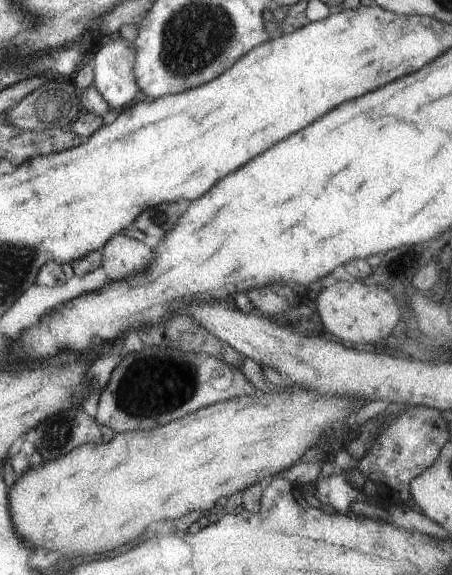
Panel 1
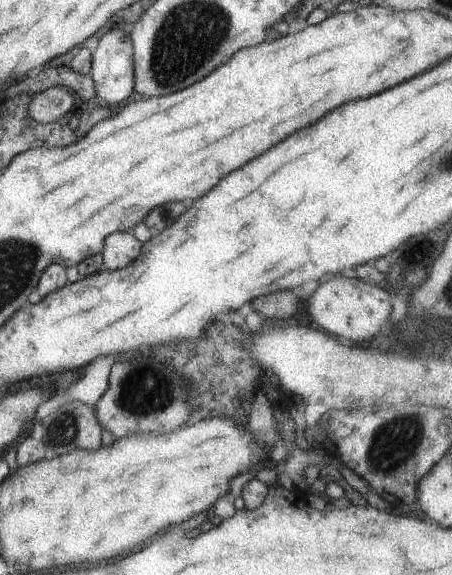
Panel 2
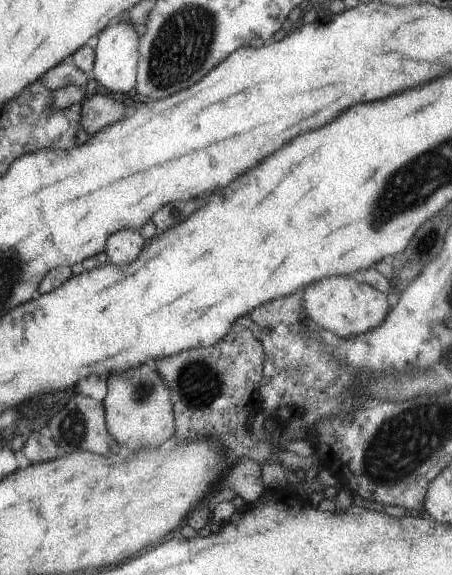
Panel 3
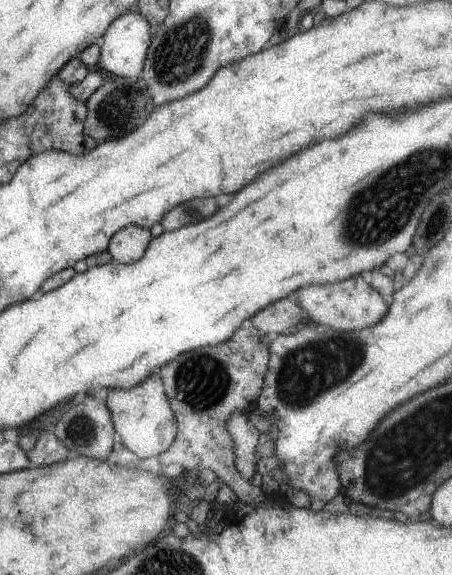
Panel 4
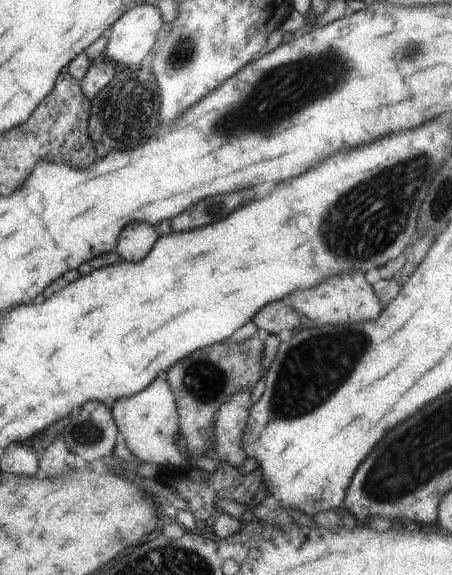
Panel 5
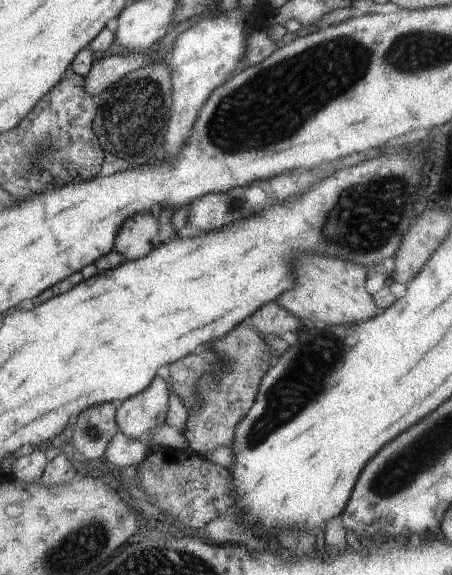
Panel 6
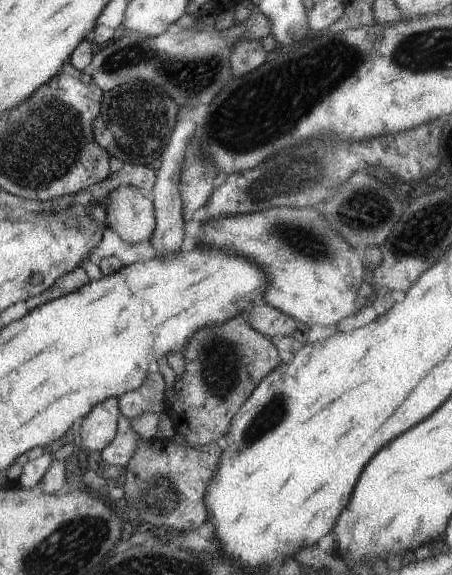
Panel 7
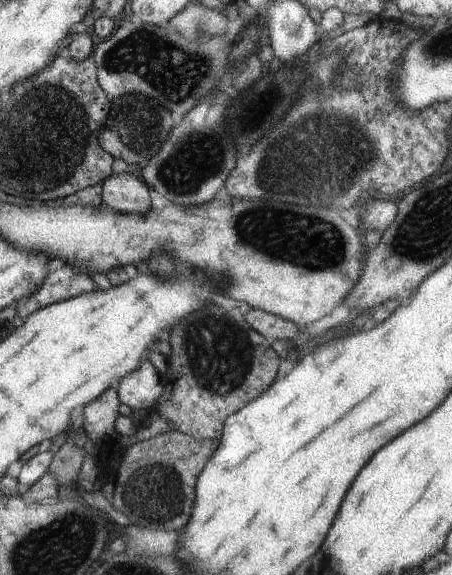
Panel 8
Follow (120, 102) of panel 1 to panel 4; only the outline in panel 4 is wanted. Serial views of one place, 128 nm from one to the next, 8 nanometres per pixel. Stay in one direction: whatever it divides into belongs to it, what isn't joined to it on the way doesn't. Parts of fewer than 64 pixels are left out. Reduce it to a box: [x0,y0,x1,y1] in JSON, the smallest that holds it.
[98,11,153,84]

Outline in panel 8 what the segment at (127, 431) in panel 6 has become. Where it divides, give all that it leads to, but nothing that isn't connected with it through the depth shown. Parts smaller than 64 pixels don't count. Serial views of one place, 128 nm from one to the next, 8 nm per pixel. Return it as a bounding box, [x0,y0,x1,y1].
[115,360,163,410]

